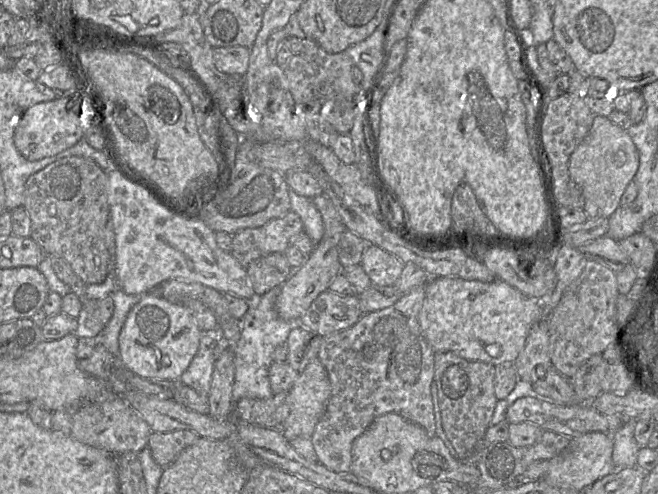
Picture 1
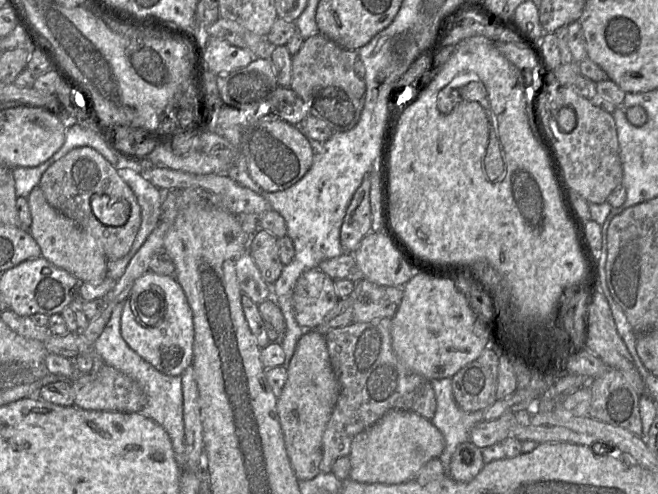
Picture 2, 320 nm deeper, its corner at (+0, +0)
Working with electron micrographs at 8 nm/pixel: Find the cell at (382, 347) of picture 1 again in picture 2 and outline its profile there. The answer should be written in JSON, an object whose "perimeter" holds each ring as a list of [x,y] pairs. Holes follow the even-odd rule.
{"perimeter":[[[384,317],[370,322],[353,322],[324,335],[340,391],[322,435],[320,472],[330,473],[336,459],[350,454],[353,438],[387,411],[413,411],[428,420],[435,414],[436,398],[431,381],[410,372],[399,362],[392,349],[390,328],[391,318]]]}

